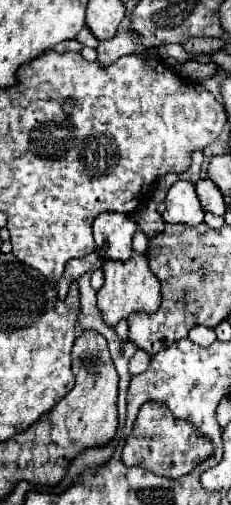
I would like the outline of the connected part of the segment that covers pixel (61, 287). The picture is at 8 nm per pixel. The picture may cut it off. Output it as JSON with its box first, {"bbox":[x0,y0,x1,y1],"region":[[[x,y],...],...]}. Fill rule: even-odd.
{"bbox":[57,252,99,298],"region":[[[91,252],[83,258],[75,258],[75,260],[69,260],[67,262],[67,268],[65,268],[65,276],[57,282],[57,292],[59,292],[59,298],[63,298],[67,294],[67,288],[73,280],[81,278],[87,270],[91,270],[99,260],[99,254],[97,252]]]}

